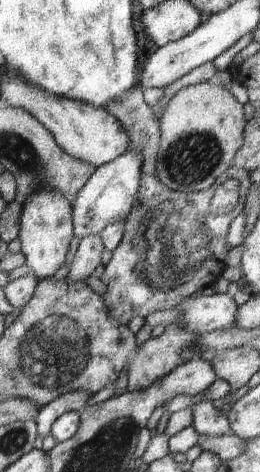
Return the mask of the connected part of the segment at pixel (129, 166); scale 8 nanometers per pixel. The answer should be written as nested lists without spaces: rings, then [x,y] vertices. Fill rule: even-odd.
[[[130,149],[106,165],[95,168],[72,205],[74,235],[79,239],[99,235],[108,225],[127,219],[139,194],[142,162],[143,154]]]

